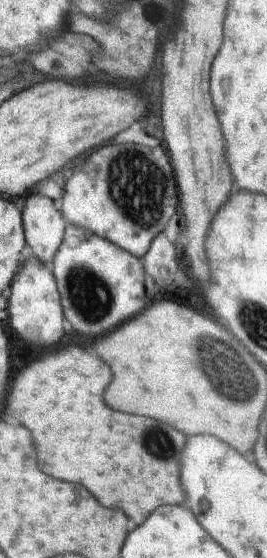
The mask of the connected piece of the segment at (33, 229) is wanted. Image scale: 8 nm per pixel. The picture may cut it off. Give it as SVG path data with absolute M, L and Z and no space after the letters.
M34 190L24 201L26 203L24 212L26 244L30 246L36 259L43 263L52 262L65 238L64 228L67 226L62 220L62 214L54 208L49 196L34 193Z

